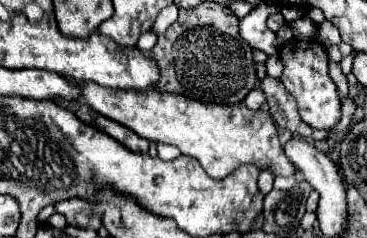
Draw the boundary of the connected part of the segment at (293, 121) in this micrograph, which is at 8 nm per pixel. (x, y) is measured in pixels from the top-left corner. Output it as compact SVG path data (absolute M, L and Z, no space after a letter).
M267 76L261 82L261 90L265 92L265 98L267 98L269 112L271 112L273 120L281 128L287 128L293 134L297 134L301 138L311 138L311 140L325 140L329 136L329 130L315 130L301 120L301 116L297 112L295 98L289 96L289 92L281 86L281 80Z

